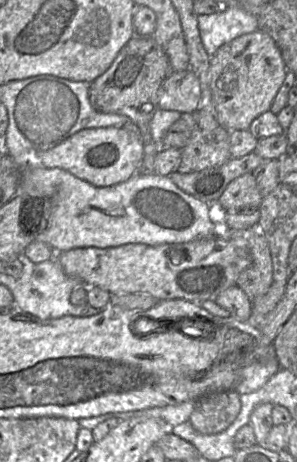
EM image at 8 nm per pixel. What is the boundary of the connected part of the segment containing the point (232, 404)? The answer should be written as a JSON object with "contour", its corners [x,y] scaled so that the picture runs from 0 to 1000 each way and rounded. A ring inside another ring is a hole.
{"contour":[[[795,842],[734,846],[660,866],[636,913],[670,937],[734,939],[764,929],[811,887]]]}

